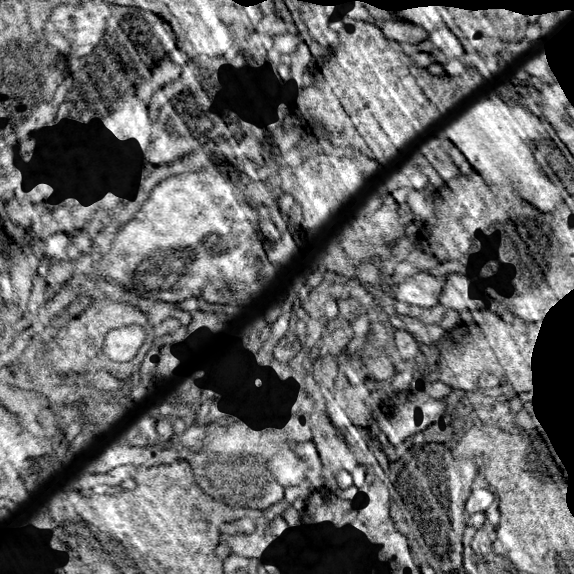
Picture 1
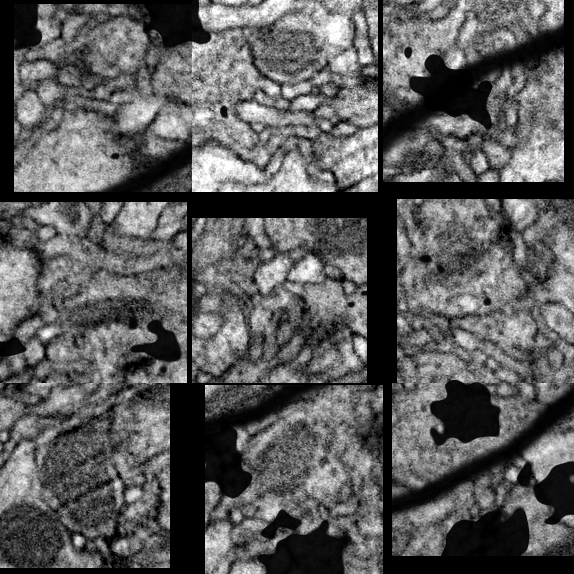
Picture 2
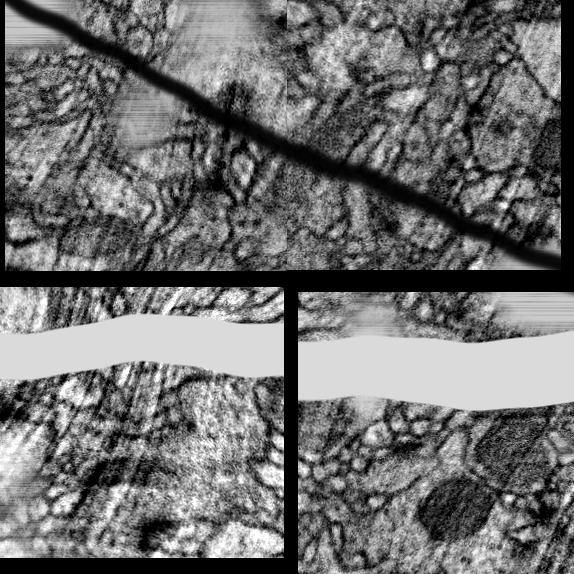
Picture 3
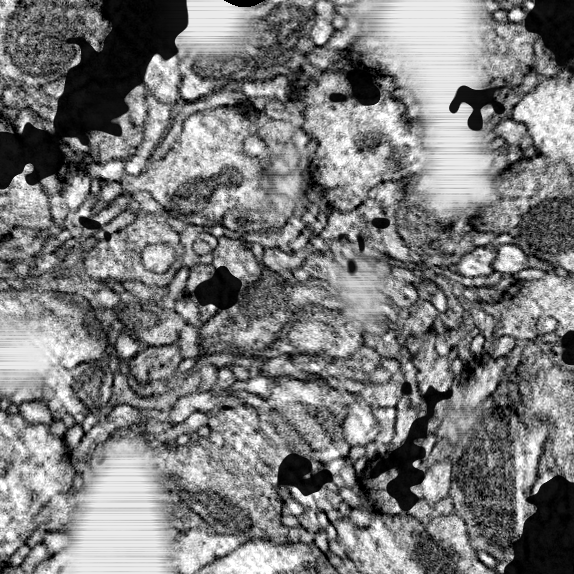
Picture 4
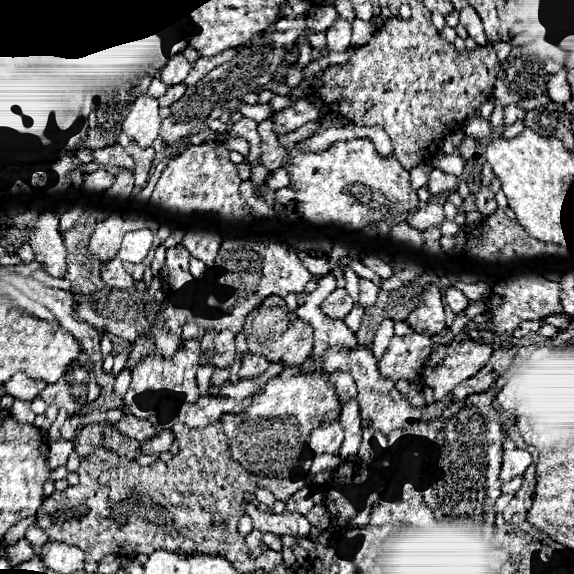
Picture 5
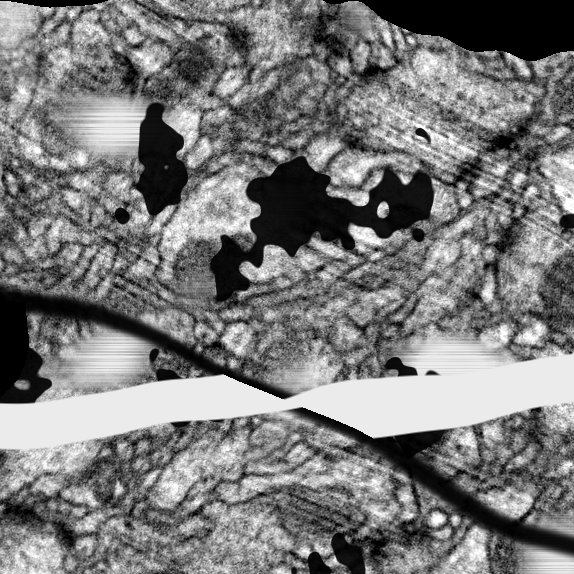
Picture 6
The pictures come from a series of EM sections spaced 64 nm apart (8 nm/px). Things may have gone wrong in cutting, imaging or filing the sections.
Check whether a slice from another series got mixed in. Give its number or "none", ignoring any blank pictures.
none

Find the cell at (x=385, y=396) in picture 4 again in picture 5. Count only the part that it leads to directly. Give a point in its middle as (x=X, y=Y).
(x=346, y=388)

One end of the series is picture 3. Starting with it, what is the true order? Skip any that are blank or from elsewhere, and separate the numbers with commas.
3, 2, 6, 5, 1, 4

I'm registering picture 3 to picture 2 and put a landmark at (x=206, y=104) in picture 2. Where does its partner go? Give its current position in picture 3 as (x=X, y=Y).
(x=224, y=465)

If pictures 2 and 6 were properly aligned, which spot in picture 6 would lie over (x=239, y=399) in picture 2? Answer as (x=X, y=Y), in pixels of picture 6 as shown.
(x=206, y=254)

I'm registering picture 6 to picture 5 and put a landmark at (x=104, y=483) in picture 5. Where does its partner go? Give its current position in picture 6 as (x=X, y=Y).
(x=134, y=566)

